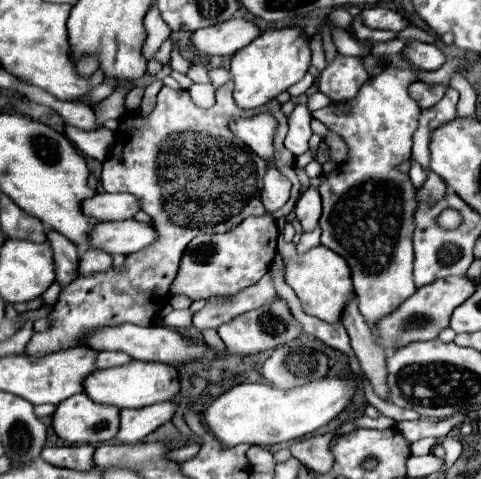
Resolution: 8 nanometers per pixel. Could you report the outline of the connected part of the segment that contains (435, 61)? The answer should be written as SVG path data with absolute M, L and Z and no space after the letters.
M411 42L403 50L403 54L413 68L421 70L439 70L447 60L445 54L435 44L425 44L425 42Z

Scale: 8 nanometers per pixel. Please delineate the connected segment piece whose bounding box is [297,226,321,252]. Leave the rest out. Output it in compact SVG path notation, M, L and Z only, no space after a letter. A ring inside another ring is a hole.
M317 226L315 230L303 234L301 240L299 240L299 244L297 244L297 252L307 252L307 250L311 250L313 246L317 246L317 244L319 244L319 236L321 236L321 228L319 228L319 226Z

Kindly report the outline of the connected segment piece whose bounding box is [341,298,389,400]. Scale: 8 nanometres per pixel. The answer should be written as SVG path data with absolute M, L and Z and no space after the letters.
M357 298L349 300L341 322L351 338L351 346L361 362L365 376L371 380L375 392L385 400L389 396L389 386L385 386L385 350L377 344L373 332L367 328L365 318L357 310Z

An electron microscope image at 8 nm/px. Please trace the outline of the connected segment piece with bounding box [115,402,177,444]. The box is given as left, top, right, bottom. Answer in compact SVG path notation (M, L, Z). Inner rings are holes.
M161 402L139 410L125 408L121 410L121 428L115 438L123 444L137 444L161 424L169 422L175 410L177 406L173 402Z

